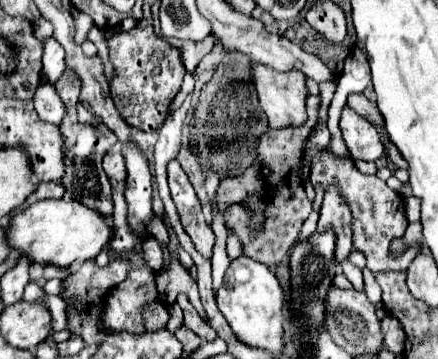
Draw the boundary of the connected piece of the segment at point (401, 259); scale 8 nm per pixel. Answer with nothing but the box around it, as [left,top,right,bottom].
[310,152,418,272]

